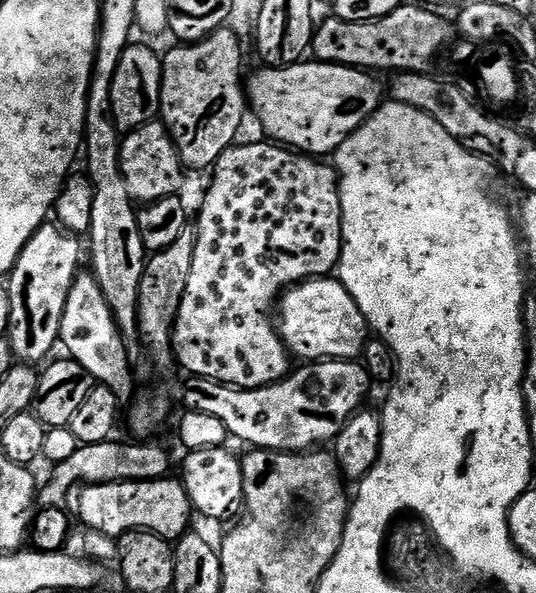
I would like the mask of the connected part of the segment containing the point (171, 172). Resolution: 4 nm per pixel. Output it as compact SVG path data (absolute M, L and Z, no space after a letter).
M159 119L140 128L131 129L120 141L122 174L126 178L126 190L130 190L137 205L147 206L155 200L177 195L184 184L186 169L180 160L172 135Z

